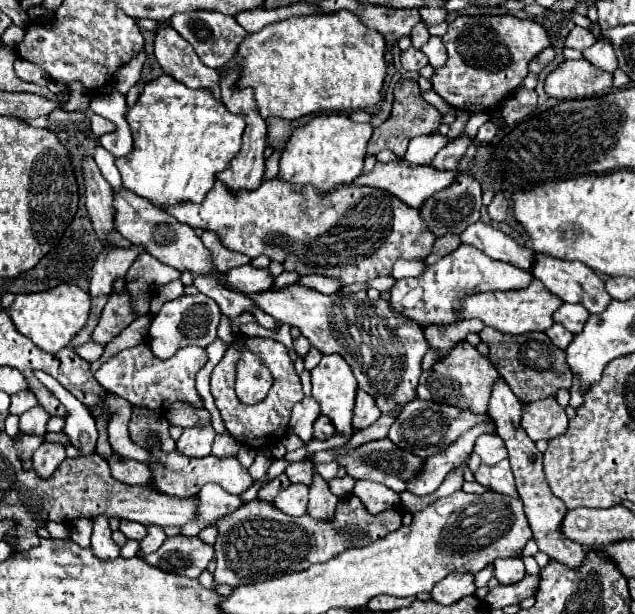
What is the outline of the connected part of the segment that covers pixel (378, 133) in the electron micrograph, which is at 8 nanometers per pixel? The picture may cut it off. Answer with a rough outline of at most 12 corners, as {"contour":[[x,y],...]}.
{"contour":[[400,79],[392,113],[374,129],[368,155],[402,159],[412,137],[438,133],[442,115],[418,83]]}

